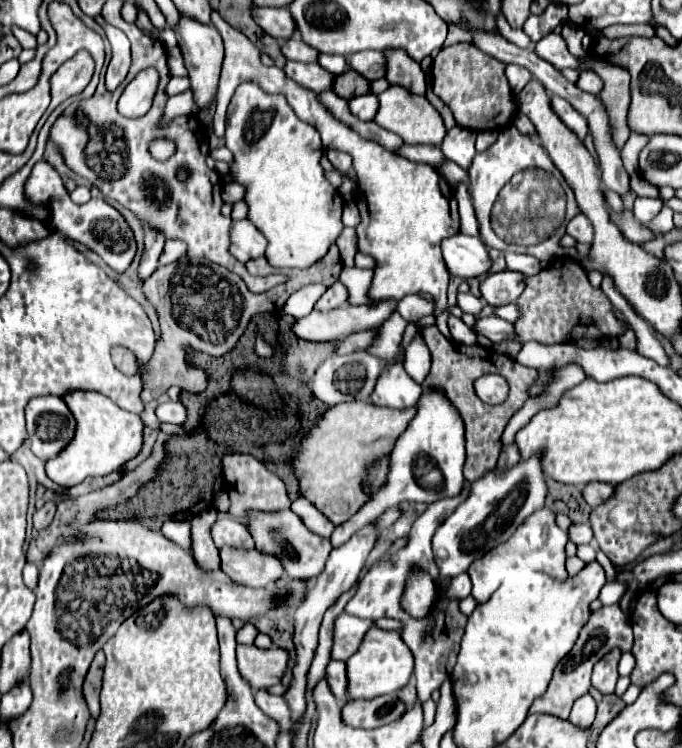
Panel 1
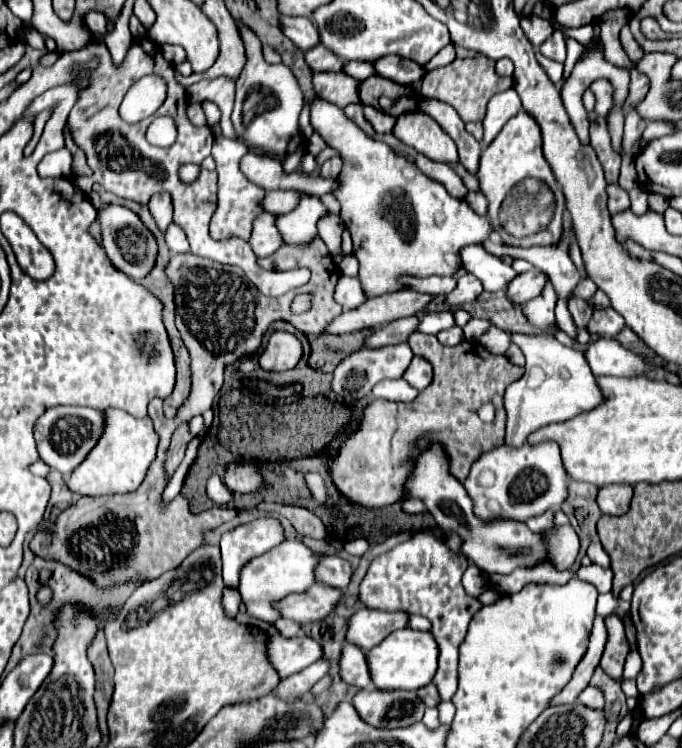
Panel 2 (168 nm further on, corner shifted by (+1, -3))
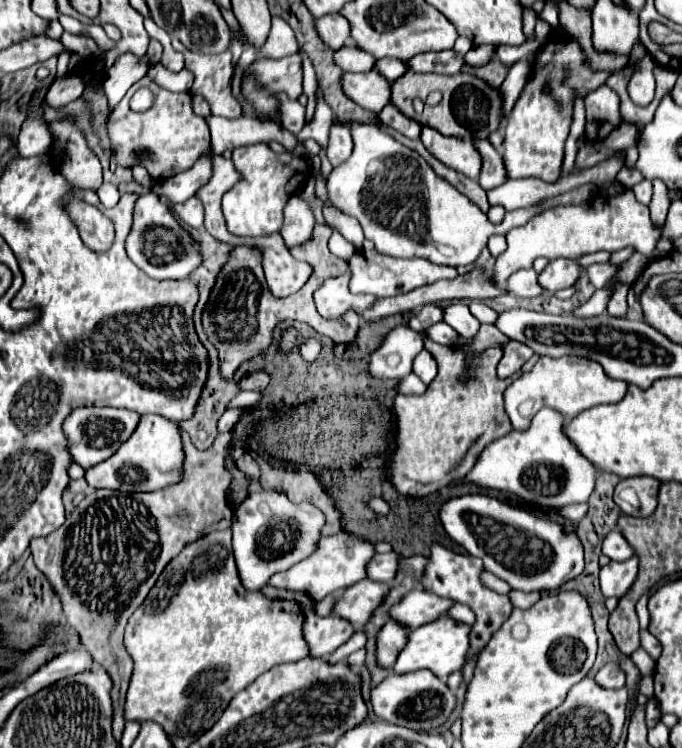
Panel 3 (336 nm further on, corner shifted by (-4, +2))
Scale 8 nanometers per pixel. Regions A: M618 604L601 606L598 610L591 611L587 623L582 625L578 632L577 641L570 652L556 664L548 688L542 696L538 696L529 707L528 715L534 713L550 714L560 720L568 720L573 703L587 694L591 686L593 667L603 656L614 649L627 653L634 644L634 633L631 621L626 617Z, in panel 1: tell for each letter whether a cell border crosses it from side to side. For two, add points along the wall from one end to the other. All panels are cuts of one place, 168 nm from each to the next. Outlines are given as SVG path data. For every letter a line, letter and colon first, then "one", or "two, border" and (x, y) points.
A: one

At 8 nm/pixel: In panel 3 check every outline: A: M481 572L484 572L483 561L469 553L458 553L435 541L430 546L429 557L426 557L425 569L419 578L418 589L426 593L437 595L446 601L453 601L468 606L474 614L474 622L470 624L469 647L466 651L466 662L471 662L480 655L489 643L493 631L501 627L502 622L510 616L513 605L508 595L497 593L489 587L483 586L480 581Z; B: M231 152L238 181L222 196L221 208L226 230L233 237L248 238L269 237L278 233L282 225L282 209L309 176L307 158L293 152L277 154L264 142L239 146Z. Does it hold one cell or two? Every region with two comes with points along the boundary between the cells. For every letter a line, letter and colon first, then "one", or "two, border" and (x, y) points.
A: one
B: one

